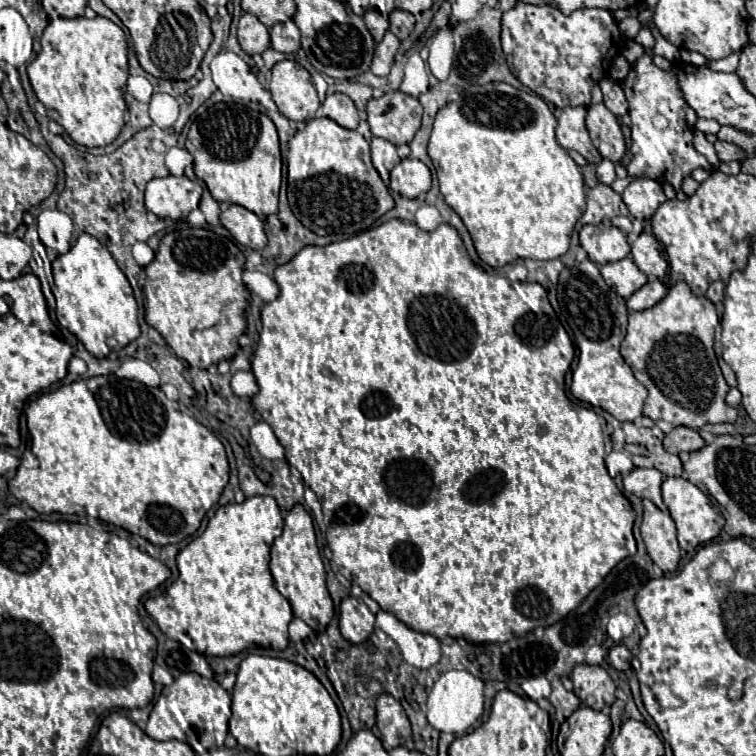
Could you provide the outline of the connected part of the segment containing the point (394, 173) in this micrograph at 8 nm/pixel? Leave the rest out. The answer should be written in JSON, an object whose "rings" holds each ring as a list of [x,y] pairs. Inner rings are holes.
{"rings":[[[415,158],[401,160],[391,170],[391,190],[399,192],[405,198],[417,198],[431,188],[431,172],[429,168]]]}

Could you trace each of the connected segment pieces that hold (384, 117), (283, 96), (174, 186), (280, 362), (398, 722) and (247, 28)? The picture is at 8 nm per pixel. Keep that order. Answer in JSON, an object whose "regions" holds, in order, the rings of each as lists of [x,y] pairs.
{"regions":[[[[385,92],[381,98],[367,102],[367,122],[373,136],[385,138],[395,146],[413,140],[421,126],[423,108],[417,98],[403,92]]],[[[281,60],[273,66],[269,92],[283,116],[295,122],[315,118],[319,108],[317,90],[309,72],[295,60]]],[[[181,176],[155,178],[145,190],[145,208],[157,218],[185,218],[191,210],[199,206],[201,192],[195,182]]],[[[391,219],[389,222],[383,222],[377,228],[371,228],[367,232],[361,232],[353,238],[341,240],[341,242],[333,242],[327,246],[307,246],[303,248],[293,260],[289,260],[287,264],[281,264],[275,268],[275,282],[279,286],[279,296],[273,302],[267,302],[261,310],[261,320],[263,320],[263,330],[259,334],[259,344],[257,344],[257,352],[253,354],[252,372],[255,374],[255,380],[259,384],[259,392],[251,398],[255,410],[261,414],[261,418],[273,428],[279,444],[285,448],[285,460],[289,462],[291,468],[295,468],[301,476],[305,486],[309,486],[323,508],[323,522],[325,522],[325,534],[327,534],[327,542],[329,548],[333,552],[333,562],[337,572],[341,572],[347,580],[353,580],[357,586],[361,586],[363,592],[367,592],[385,612],[395,614],[401,622],[405,622],[409,628],[417,630],[417,632],[425,632],[435,636],[437,640],[443,640],[445,636],[451,638],[465,638],[471,644],[505,644],[509,638],[517,638],[527,634],[533,628],[547,628],[551,624],[555,624],[557,620],[561,620],[563,616],[567,616],[571,610],[575,610],[585,598],[587,594],[597,588],[603,578],[627,556],[635,554],[635,538],[633,538],[633,525],[635,522],[635,512],[629,504],[629,500],[621,494],[621,490],[617,488],[617,484],[611,480],[607,468],[605,468],[605,441],[602,434],[601,424],[599,424],[599,416],[595,414],[593,408],[587,404],[581,406],[571,402],[567,397],[565,389],[570,390],[573,371],[571,362],[575,357],[575,345],[569,334],[565,332],[565,328],[561,326],[559,318],[555,316],[553,308],[549,306],[547,300],[547,292],[541,284],[537,282],[511,282],[505,276],[499,276],[495,269],[485,271],[483,268],[477,268],[467,250],[465,244],[461,240],[461,236],[453,226],[449,224],[439,224],[437,230],[433,232],[423,232],[417,228],[417,224],[411,222],[403,222],[399,219]]],[[[381,694],[377,698],[377,728],[381,732],[383,748],[387,750],[403,746],[413,738],[409,718],[391,694]]],[[[243,14],[239,20],[239,30],[237,38],[241,48],[253,56],[253,54],[263,54],[271,44],[269,44],[269,30],[263,26],[253,14]]]]}

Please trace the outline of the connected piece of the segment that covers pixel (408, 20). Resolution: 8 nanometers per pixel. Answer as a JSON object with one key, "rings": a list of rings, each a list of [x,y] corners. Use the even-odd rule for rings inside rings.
{"rings":[[[393,10],[391,16],[389,16],[389,30],[399,38],[399,40],[405,40],[411,30],[415,26],[415,18],[413,14],[405,12],[405,10]]]}

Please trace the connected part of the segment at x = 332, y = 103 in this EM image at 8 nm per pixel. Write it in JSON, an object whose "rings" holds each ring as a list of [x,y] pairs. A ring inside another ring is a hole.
{"rings":[[[329,94],[323,104],[321,104],[323,112],[327,118],[335,120],[337,124],[341,124],[343,128],[357,128],[359,124],[359,116],[357,116],[357,108],[353,104],[353,100],[349,96],[343,94]]]}

